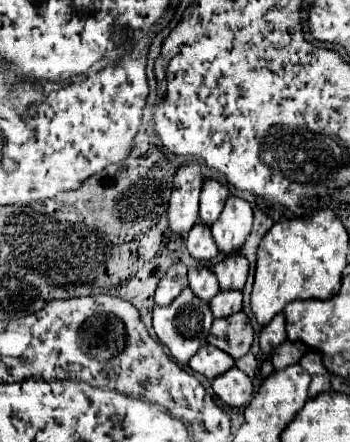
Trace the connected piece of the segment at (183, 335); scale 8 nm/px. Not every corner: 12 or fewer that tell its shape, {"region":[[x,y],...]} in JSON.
{"region":[[186,287],[154,307],[154,331],[182,365],[206,343],[214,317]]}

